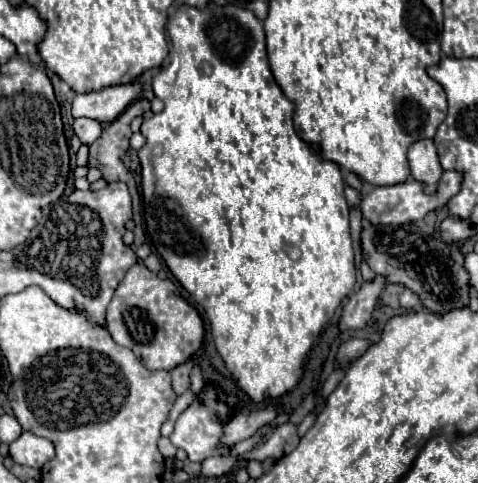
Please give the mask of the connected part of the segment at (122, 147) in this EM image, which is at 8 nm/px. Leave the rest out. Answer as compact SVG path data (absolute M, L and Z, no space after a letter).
M138 99L134 101L116 121L112 121L100 135L100 139L96 139L90 145L90 159L88 159L88 167L96 167L100 169L102 177L108 183L114 181L122 181L128 185L130 193L132 193L132 201L140 203L140 195L138 195L138 187L136 181L132 177L132 173L124 167L120 155L124 155L128 151L128 141L132 137L130 131L130 123L134 117L144 115L144 111L150 109L150 103L146 99Z

